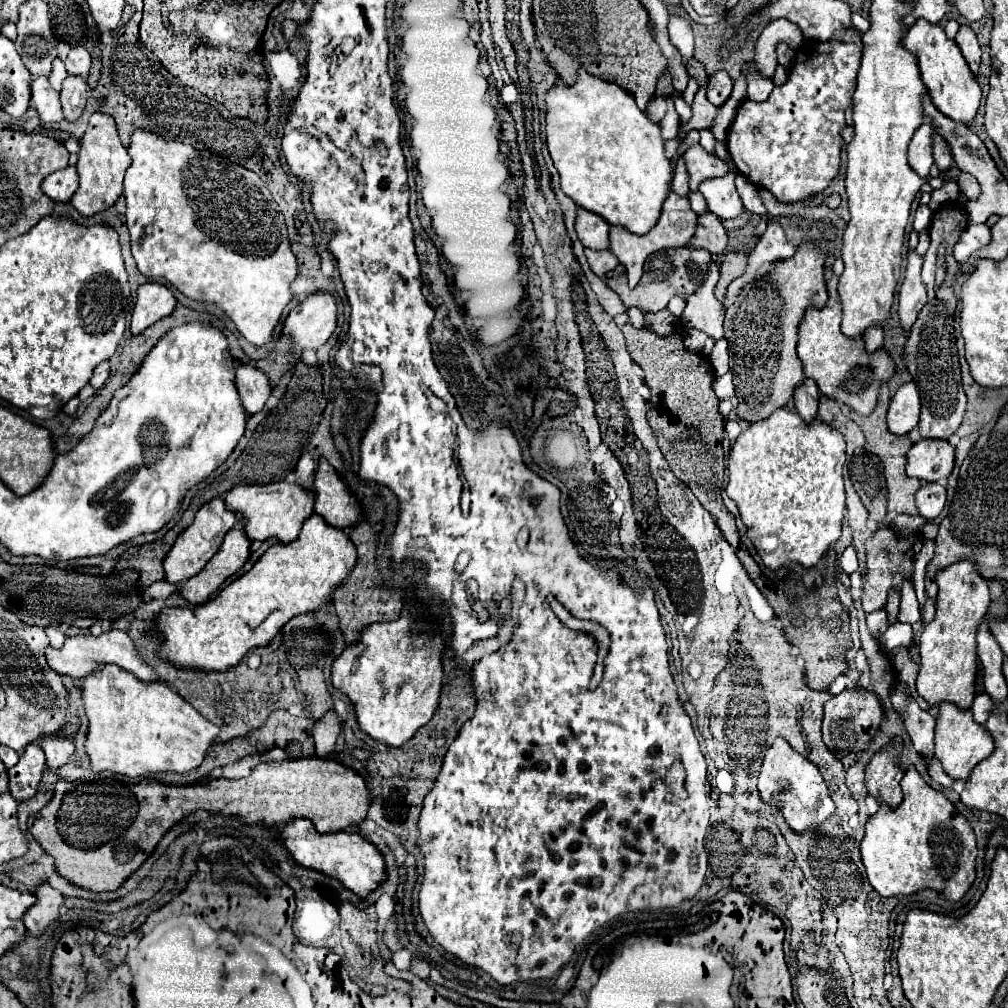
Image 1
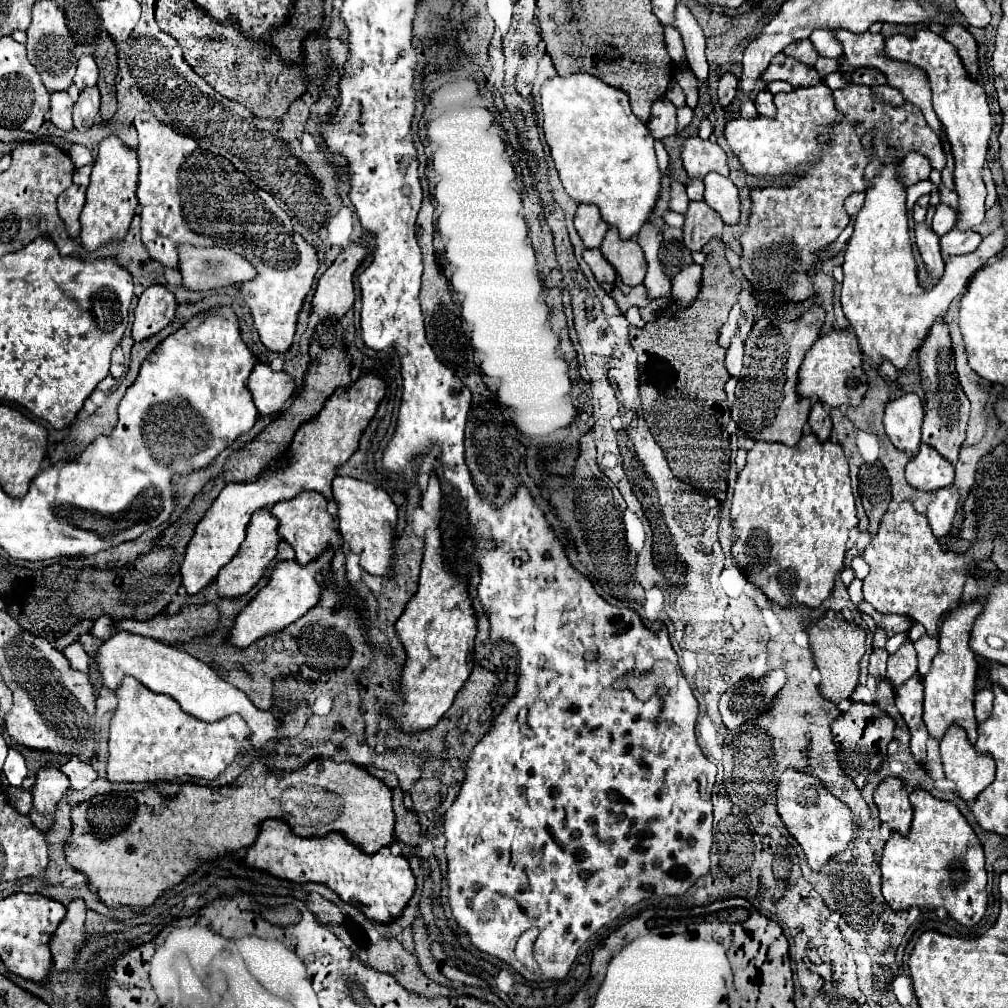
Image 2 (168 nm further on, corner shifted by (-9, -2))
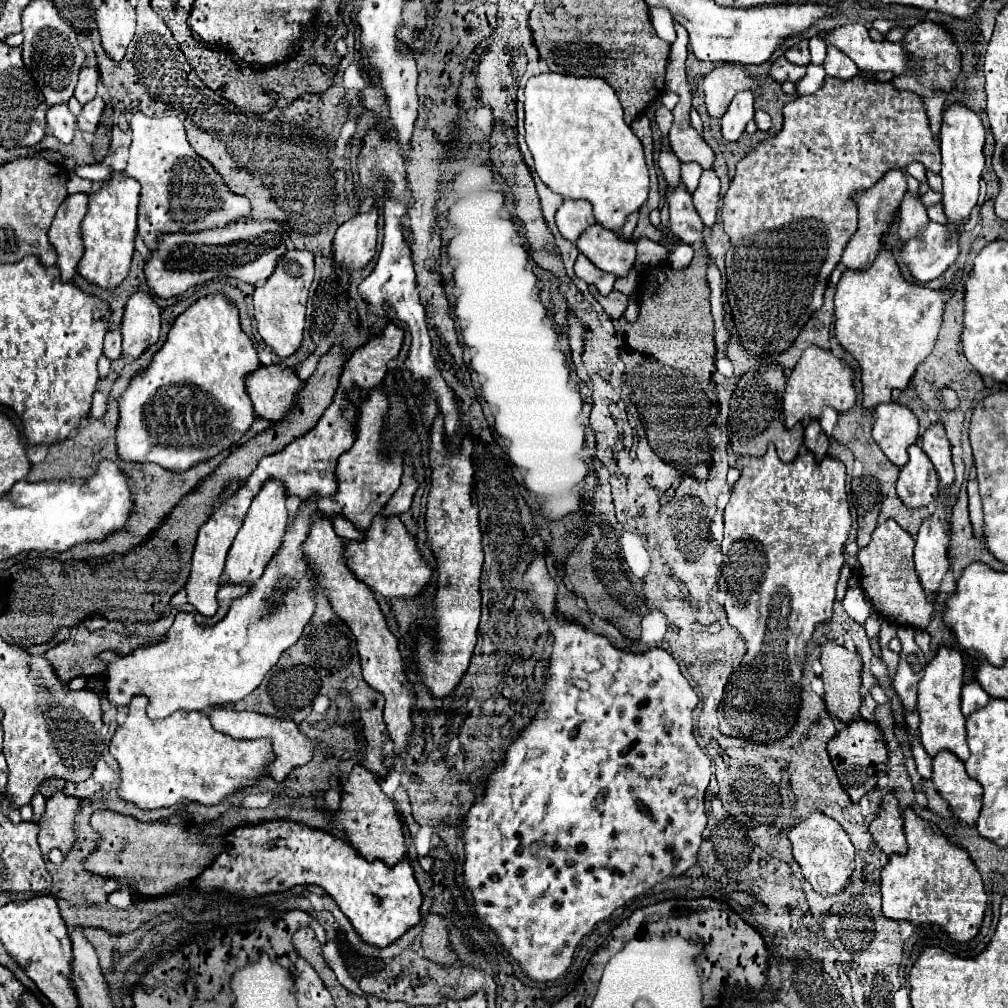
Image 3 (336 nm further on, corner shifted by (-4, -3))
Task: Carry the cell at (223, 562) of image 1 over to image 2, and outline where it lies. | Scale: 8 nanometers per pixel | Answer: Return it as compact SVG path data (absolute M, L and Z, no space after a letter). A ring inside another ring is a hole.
M257 509L251 515L251 521L247 525L247 537L245 537L245 541L241 543L237 555L217 575L215 583L217 583L217 593L221 597L239 597L239 595L245 595L245 593L249 593L259 583L259 579L263 577L263 573L269 567L269 563L277 557L277 545L281 541L279 533L277 533L277 525L279 525L279 521L271 515L269 509Z

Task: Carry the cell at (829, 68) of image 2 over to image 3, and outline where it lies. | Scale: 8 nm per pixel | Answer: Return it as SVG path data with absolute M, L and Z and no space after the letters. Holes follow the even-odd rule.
M818 36L810 38L810 54L812 54L812 64L822 64L826 56L826 46L820 42Z

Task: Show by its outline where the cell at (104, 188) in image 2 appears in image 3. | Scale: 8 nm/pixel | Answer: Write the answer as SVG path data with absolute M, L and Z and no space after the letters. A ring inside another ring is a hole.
M112 170L110 178L100 182L98 188L90 192L88 212L80 224L84 240L84 256L78 264L78 272L102 288L118 286L130 270L136 238L138 200L140 200L140 184L118 170Z

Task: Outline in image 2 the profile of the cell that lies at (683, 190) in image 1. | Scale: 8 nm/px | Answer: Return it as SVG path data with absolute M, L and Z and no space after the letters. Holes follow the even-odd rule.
M671 183L671 199L669 199L669 209L683 213L687 209L687 193L685 193L685 185L683 183Z

